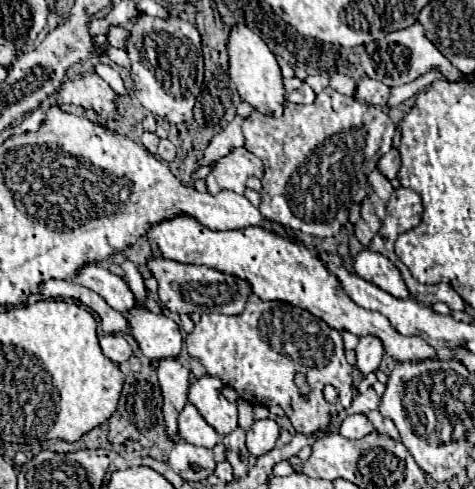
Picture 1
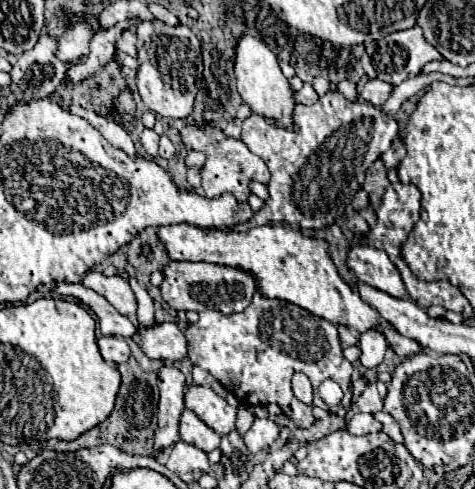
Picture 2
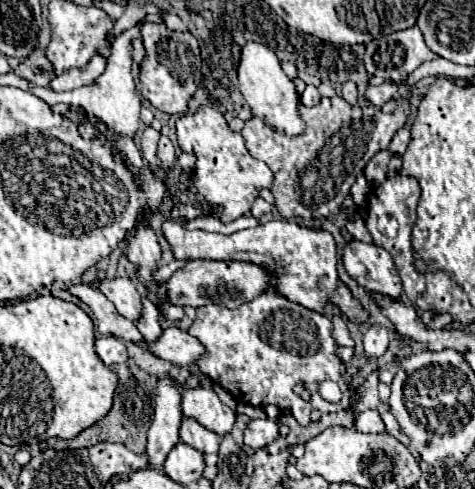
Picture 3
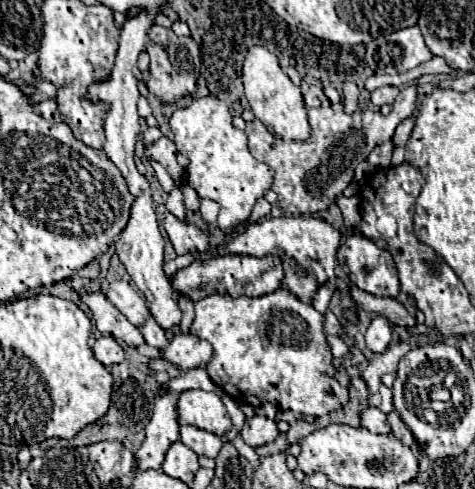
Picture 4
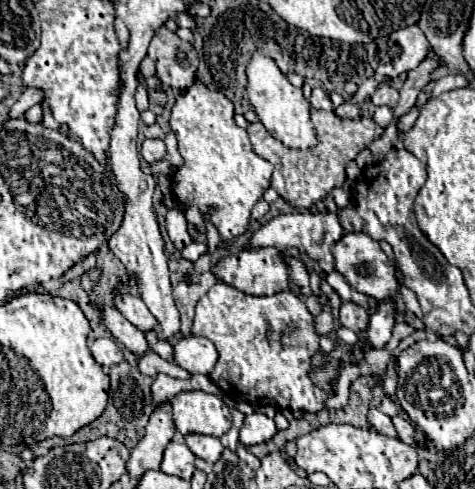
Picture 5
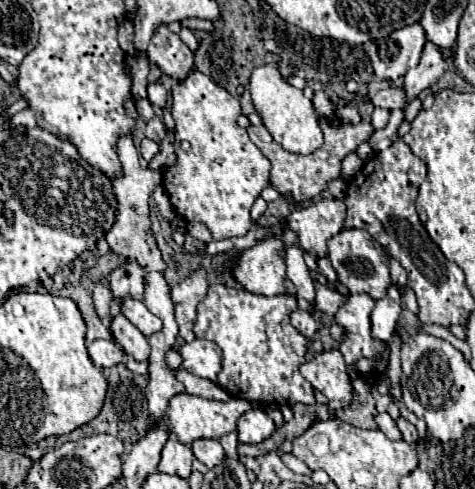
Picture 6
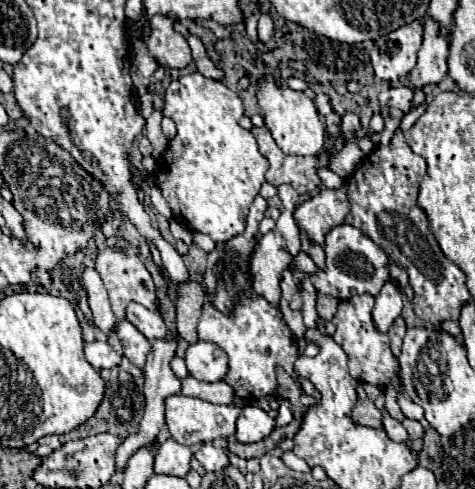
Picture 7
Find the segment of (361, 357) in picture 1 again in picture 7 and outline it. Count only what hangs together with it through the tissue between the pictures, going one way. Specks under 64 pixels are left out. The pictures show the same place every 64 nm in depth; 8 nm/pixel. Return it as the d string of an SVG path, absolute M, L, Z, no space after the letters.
M388 280L384 288L380 290L380 296L376 296L376 306L372 312L372 318L380 332L388 332L392 322L402 312L402 290L394 280Z

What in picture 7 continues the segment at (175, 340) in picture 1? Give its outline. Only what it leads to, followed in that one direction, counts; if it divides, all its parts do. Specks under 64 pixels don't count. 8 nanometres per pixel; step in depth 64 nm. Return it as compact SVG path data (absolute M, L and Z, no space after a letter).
M210 342L190 344L186 350L186 366L190 376L200 382L220 382L228 372L228 356L226 352Z

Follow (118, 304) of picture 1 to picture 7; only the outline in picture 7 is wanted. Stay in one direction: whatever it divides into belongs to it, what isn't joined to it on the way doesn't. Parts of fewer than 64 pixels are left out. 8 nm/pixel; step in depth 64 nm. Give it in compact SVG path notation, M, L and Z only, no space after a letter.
M130 302L128 308L126 308L126 318L128 322L132 322L148 340L154 340L154 338L160 338L164 340L164 336L168 336L168 328L162 320L162 316L158 312L150 312L148 308L136 304L136 302Z

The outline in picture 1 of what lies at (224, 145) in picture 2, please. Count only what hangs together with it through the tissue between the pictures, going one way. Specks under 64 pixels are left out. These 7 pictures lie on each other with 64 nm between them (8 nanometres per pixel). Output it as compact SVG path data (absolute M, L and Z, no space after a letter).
M232 148L230 154L214 162L212 172L206 176L206 190L210 194L218 194L220 190L232 190L236 194L244 194L246 180L250 176L262 178L262 174L264 164L258 156L254 156L246 148Z

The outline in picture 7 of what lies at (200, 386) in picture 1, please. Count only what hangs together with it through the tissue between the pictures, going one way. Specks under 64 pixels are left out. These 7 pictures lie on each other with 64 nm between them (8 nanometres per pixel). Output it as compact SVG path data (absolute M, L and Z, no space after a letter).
M174 394L174 396L168 396L166 400L166 426L170 430L170 436L176 442L186 444L186 446L232 436L236 432L238 414L240 414L238 406L232 406L232 404L220 406L220 404L212 404L200 398L190 398L184 394Z

